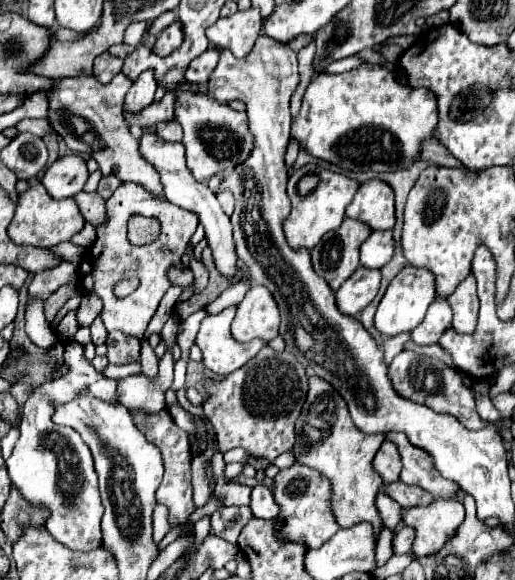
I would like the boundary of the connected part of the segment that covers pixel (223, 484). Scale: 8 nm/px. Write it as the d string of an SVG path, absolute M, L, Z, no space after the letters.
M215 440L215 457L213 457L213 479L215 479L215 489L213 495L221 501L223 507L233 507L233 505L247 505L249 503L249 495L251 495L251 487L231 481L225 477L225 461L223 461L223 453L218 448L218 441Z

